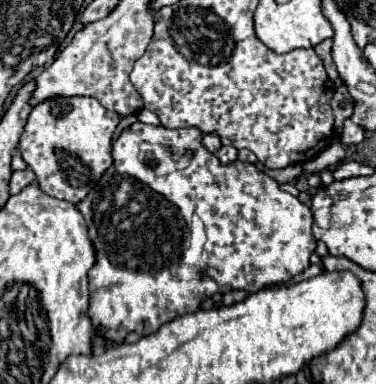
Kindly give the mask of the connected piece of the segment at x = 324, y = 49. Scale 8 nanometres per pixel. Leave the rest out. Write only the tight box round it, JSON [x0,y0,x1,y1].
[315,38,341,86]

